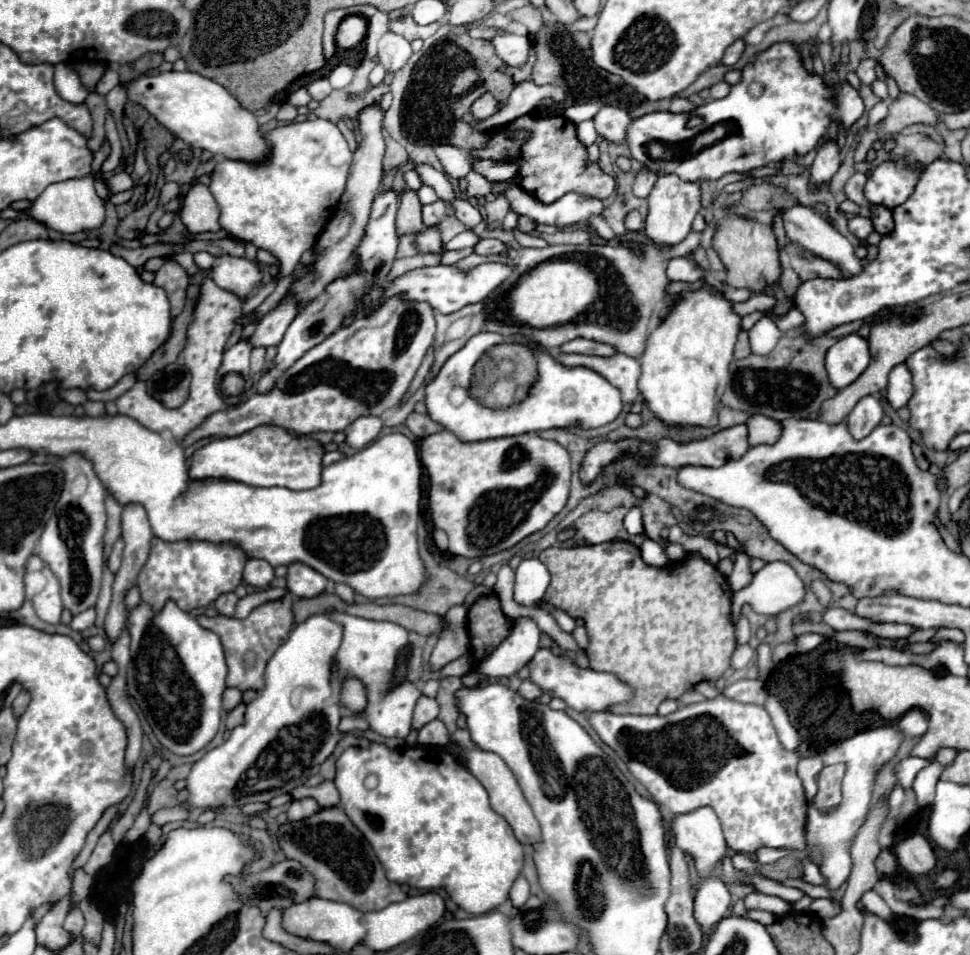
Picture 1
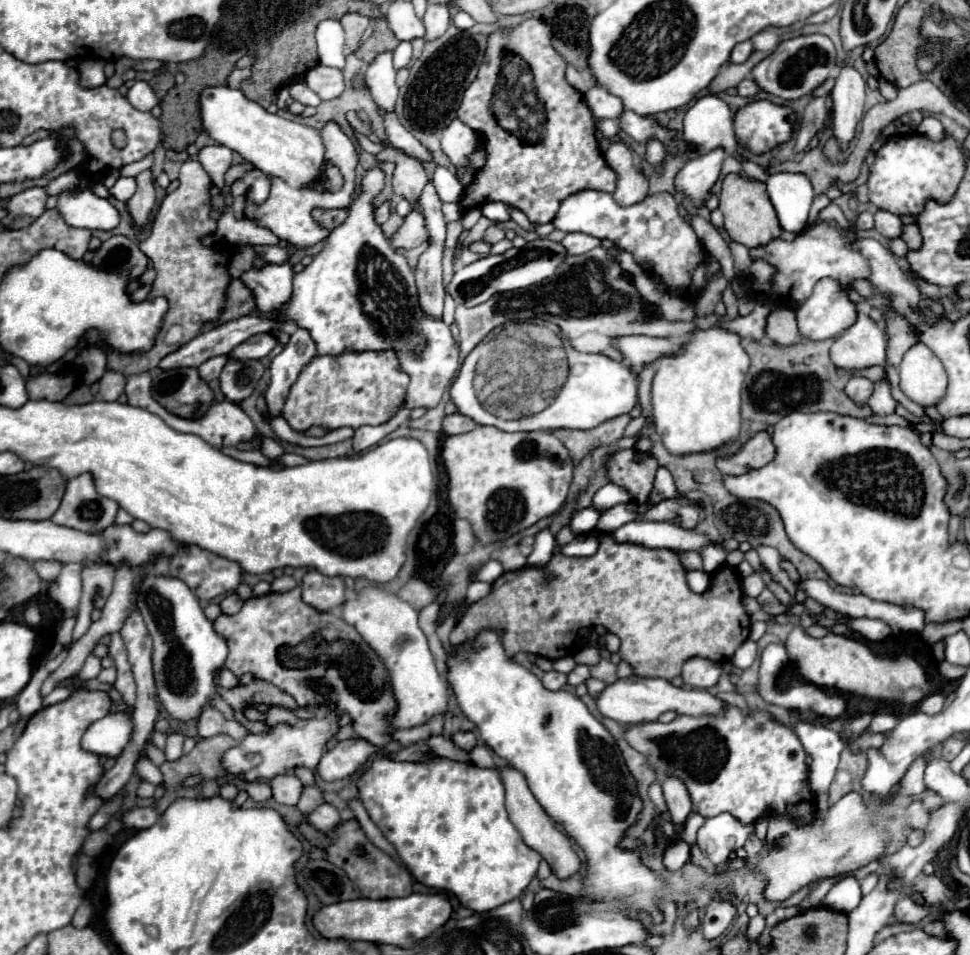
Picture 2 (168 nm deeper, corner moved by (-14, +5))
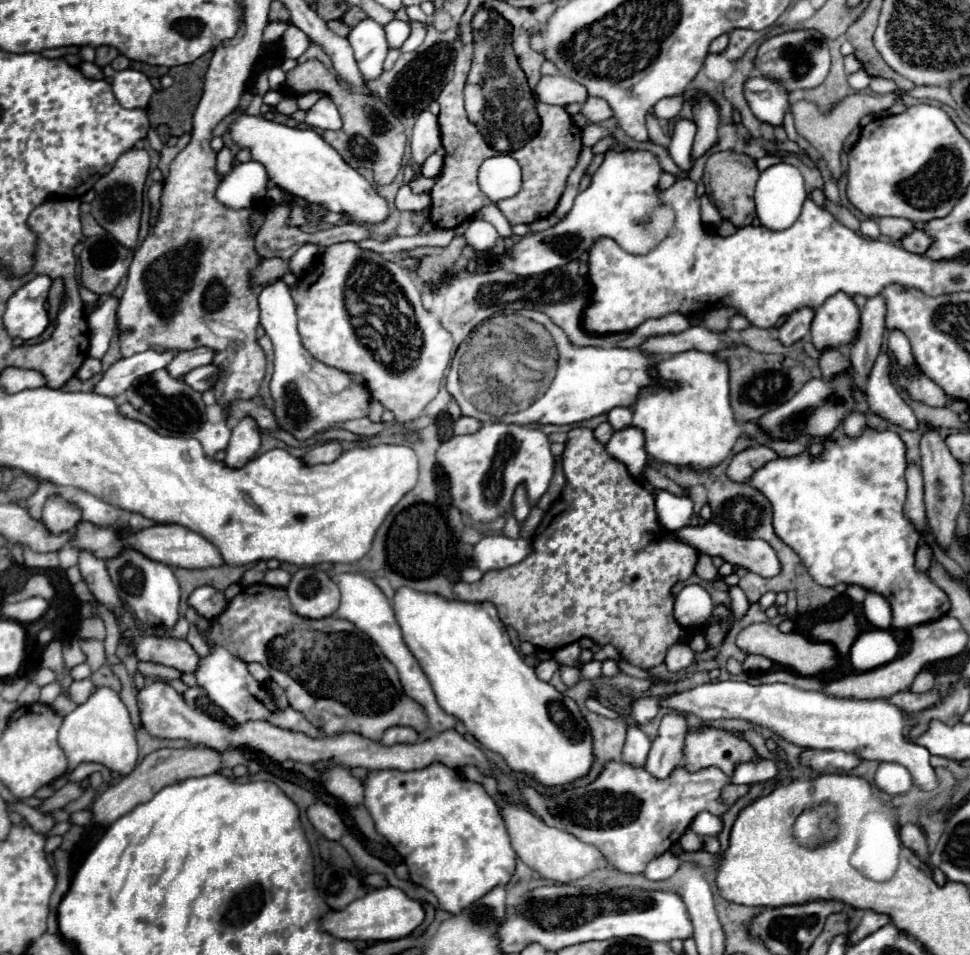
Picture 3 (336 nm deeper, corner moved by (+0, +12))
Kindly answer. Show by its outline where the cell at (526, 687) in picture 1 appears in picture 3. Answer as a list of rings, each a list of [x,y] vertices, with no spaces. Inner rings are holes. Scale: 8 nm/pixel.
[[[550,658],[550,660],[544,660],[544,662],[540,662],[540,664],[536,666],[536,676],[538,676],[540,680],[548,682],[548,680],[552,678],[552,674],[554,674],[558,668],[560,668],[560,664],[558,664],[554,658]]]

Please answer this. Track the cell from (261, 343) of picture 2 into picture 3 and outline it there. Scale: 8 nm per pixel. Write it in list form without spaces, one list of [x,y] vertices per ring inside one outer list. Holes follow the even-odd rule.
[[[196,348],[196,350],[190,350],[190,352],[178,352],[172,358],[172,364],[166,366],[166,370],[172,378],[180,378],[186,372],[190,372],[192,368],[210,364],[212,356],[214,356],[214,352],[210,348]]]

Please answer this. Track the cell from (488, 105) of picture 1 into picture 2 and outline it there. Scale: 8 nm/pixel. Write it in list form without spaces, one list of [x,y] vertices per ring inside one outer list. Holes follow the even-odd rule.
[[[528,19],[516,29],[502,29],[490,35],[478,77],[466,89],[462,105],[458,109],[458,119],[484,137],[482,143],[488,151],[486,165],[476,173],[474,183],[464,191],[464,209],[476,207],[486,201],[502,201],[524,211],[532,223],[548,223],[554,219],[560,203],[568,195],[582,189],[602,189],[610,193],[616,189],[618,177],[600,153],[594,135],[594,117],[582,101],[580,91],[568,85],[564,73],[566,63],[554,51],[550,43],[550,31],[542,19]],[[502,45],[506,45],[508,51],[518,53],[530,65],[530,71],[534,75],[536,95],[546,111],[544,133],[538,143],[520,141],[514,133],[498,123],[498,115],[492,109],[492,97],[502,67]]]

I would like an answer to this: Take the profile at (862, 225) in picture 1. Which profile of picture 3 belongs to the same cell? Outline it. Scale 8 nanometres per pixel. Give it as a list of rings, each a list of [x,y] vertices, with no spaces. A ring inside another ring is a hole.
[[[878,218],[876,222],[880,224],[880,232],[890,236],[892,240],[902,240],[904,236],[908,236],[908,232],[914,232],[914,222],[912,220],[904,220],[904,218]]]

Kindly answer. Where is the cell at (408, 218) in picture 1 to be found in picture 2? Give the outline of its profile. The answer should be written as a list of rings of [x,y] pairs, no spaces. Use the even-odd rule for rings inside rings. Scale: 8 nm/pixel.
[[[386,147],[382,153],[378,153],[378,161],[396,163],[396,171],[392,177],[394,191],[398,195],[402,195],[404,199],[408,199],[414,209],[418,209],[418,199],[420,199],[426,183],[430,181],[430,173],[422,167],[422,163],[418,159],[404,155],[402,151],[398,151],[394,147]]]

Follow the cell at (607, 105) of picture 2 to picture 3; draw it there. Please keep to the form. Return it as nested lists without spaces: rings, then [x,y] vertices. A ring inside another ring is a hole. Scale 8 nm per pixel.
[[[542,76],[536,84],[536,96],[544,104],[566,106],[570,102],[582,104],[588,98],[588,92],[582,84],[576,84],[566,76]]]

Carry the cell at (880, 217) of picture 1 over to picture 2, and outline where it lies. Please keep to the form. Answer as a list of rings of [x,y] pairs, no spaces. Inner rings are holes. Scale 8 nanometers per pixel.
[[[908,223],[908,225],[904,225],[900,237],[906,241],[908,249],[918,249],[918,247],[922,245],[922,235],[920,235],[916,223]]]

